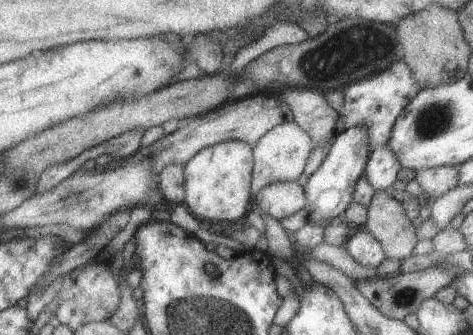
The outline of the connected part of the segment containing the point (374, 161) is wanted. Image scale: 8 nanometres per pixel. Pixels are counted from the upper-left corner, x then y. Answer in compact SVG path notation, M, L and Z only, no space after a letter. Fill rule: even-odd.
M380 145L369 152L362 176L375 191L384 191L390 189L400 168L394 153L386 145Z

